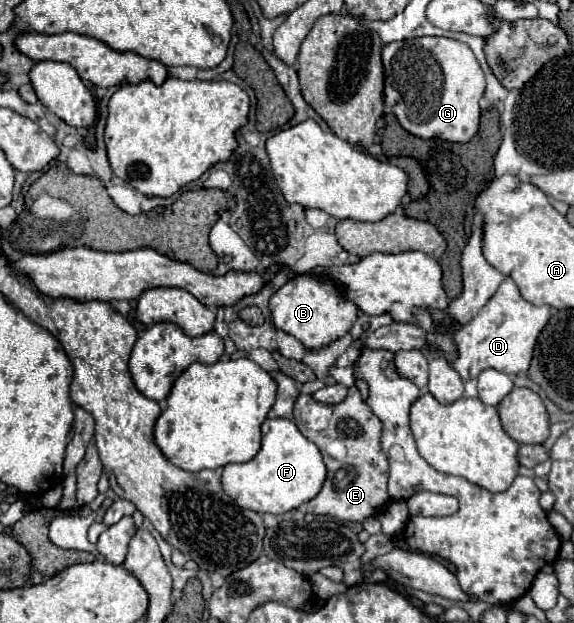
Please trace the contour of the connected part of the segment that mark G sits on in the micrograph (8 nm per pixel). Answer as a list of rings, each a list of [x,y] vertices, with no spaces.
[[[409,38],[401,42],[389,42],[383,46],[383,70],[385,90],[383,102],[397,116],[399,124],[413,136],[419,138],[441,138],[447,142],[469,142],[479,128],[479,98],[485,90],[485,76],[479,68],[473,52],[467,44],[451,38]]]

